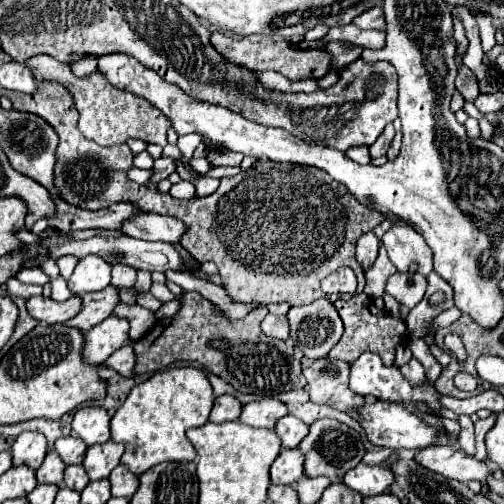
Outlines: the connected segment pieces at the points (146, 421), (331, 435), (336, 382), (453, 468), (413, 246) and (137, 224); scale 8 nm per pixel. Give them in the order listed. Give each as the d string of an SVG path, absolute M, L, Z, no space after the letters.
M178 366L156 372L152 378L138 384L112 416L112 440L126 444L122 464L140 476L160 462L194 460L196 450L186 438L186 430L206 424L212 406L214 394L202 370Z
M318 420L310 426L310 434L308 438L304 438L304 442L300 442L298 446L306 458L304 462L304 472L306 476L326 476L332 482L342 482L344 474L356 466L362 456L364 456L364 444L360 440L360 434L354 432L352 428L348 428L346 424L340 424L336 420Z
M318 358L312 366L302 370L308 380L308 392L312 402L326 404L338 410L350 410L362 406L366 400L350 390L350 364L344 360Z
M434 444L416 450L414 460L430 472L436 472L444 478L452 478L458 482L468 480L484 480L488 476L486 462L478 462L462 450L454 450L448 444Z
M394 224L392 230L382 236L382 244L398 270L416 266L416 272L422 276L432 272L432 250L426 246L424 238L418 232L408 230L408 226Z
M138 214L136 218L124 222L122 232L140 240L178 244L186 232L186 224L176 218L162 218L160 214Z

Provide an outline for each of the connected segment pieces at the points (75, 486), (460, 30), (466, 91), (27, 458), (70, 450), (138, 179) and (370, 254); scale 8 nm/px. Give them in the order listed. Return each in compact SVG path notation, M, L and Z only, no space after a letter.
M68 466L66 474L64 474L64 482L66 482L68 488L72 488L76 492L82 492L88 486L90 478L88 478L84 466Z
M453 19L453 30L453 38L457 43L456 54L464 53L468 48L468 40L465 35L463 24L458 19Z
M463 64L458 65L455 86L464 99L469 102L473 102L480 94L475 74Z
M22 432L12 444L14 464L26 464L30 468L38 468L46 456L46 438L40 432Z
M70 434L66 438L58 438L54 444L54 450L60 454L60 458L66 464L82 464L84 456L86 456L86 444L82 438L78 438L76 434Z
M132 167L127 172L128 178L140 185L145 185L145 183L149 183L151 181L152 175L153 175L152 169L143 170L136 167Z
M366 232L356 243L356 259L364 271L375 262L380 248L380 238L374 232Z

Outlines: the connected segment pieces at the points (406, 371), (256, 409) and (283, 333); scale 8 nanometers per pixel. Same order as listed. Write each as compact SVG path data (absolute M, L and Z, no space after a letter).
M412 358L408 364L400 366L400 372L402 372L410 382L422 382L422 380L426 378L426 372L424 372L422 364L420 364L416 358Z
M262 398L256 402L250 402L242 408L240 422L254 426L254 428L274 428L276 420L286 416L286 406L276 398Z
M268 314L266 320L262 322L262 332L266 336L278 338L278 340L286 340L288 338L288 320L286 320L286 316Z

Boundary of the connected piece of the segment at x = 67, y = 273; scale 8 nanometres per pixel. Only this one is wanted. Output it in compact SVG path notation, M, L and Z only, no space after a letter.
M64 256L64 258L58 258L56 264L58 264L58 268L60 268L60 276L62 276L64 280L68 280L68 278L72 276L78 260L76 260L74 256Z

